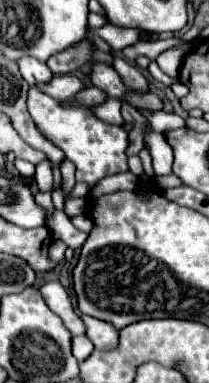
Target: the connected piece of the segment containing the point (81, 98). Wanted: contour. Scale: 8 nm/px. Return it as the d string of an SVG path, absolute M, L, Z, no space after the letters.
M88 86L88 88L82 88L76 96L70 99L70 101L77 101L78 106L63 106L61 101L38 92L36 88L30 88L28 92L28 108L30 108L30 116L34 118L34 124L38 124L38 130L52 144L62 148L70 162L74 162L76 180L88 182L90 186L94 186L104 176L128 170L128 164L126 164L128 134L126 130L122 126L114 126L114 124L108 124L96 118L94 112L89 108L91 105L103 103L106 98L108 94L104 90Z

